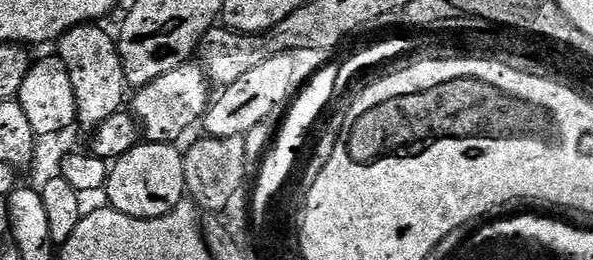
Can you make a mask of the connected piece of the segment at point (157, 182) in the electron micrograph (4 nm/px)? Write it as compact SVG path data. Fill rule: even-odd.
M148 141L138 142L136 147L123 153L123 157L112 160L109 168L109 180L103 188L108 206L114 207L119 213L127 213L127 217L136 219L154 219L171 213L186 198L185 178L183 177L184 154L176 151L173 143L150 143Z

